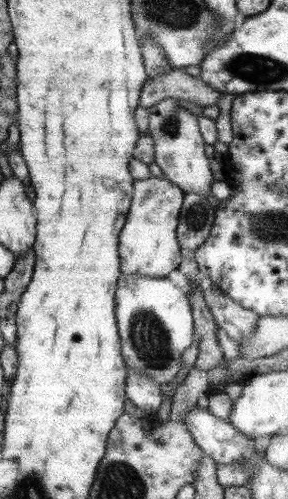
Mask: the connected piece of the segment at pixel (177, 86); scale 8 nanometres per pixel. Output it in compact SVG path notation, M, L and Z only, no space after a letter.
M168 70L149 78L145 83L145 96L141 96L141 108L149 108L160 100L175 97L187 102L205 107L218 104L222 92L218 92L208 82L203 82L199 76L194 77L184 70Z

